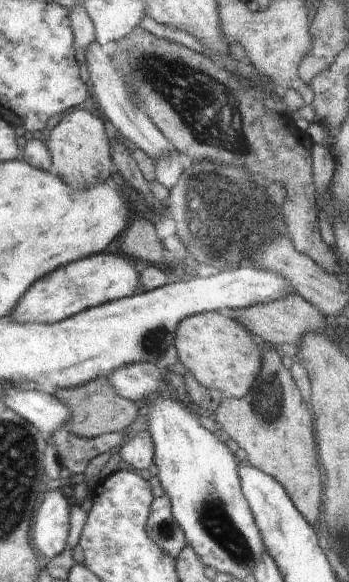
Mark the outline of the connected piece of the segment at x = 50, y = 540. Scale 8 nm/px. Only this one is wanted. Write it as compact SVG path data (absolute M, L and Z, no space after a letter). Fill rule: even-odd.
M55 489L49 491L35 508L31 543L41 557L53 559L67 546L69 515L74 502L72 494Z

